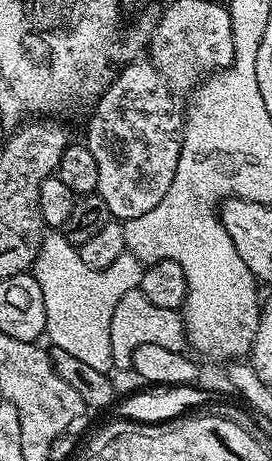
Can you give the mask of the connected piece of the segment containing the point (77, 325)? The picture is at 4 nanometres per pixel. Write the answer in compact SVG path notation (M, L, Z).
M53 230L41 237L41 248L33 259L31 274L43 290L45 307L44 335L49 344L67 350L94 370L109 372L114 367L111 354L111 318L123 294L134 288L134 281L108 280L106 273L83 262L78 245L67 242L60 231Z

